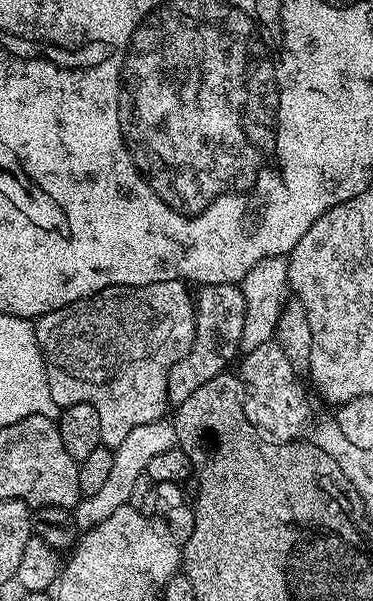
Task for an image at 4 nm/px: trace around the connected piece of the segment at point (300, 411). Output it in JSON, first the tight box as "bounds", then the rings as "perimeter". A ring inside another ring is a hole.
{"bounds":[240,342,310,442],"perimeter":[[[271,342],[264,346],[256,346],[256,350],[245,353],[241,357],[242,380],[240,376],[240,395],[242,409],[252,422],[252,426],[267,437],[279,442],[293,442],[303,435],[302,431],[309,429],[310,396],[302,385],[299,369],[295,368],[288,354],[278,345]]]}

